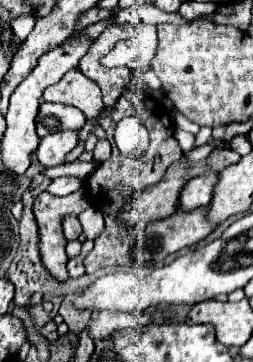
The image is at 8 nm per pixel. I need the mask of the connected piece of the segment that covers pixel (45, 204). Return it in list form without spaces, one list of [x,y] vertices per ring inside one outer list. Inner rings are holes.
[[[76,190],[68,196],[54,196],[50,192],[42,192],[34,200],[34,216],[36,216],[38,226],[40,226],[40,254],[42,254],[46,268],[50,270],[50,274],[58,280],[68,280],[68,270],[66,270],[66,262],[68,262],[66,244],[68,244],[68,240],[66,240],[64,230],[62,230],[62,220],[66,216],[78,216],[86,208],[90,208],[90,202],[88,202],[88,196],[84,190]]]

